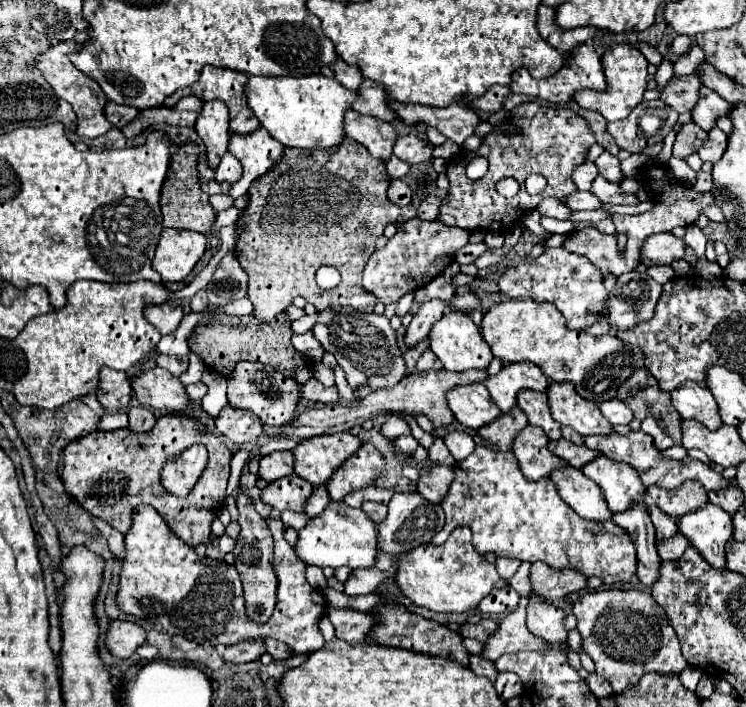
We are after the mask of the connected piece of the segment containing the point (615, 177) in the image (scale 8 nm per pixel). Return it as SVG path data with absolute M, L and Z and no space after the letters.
M603 152L597 160L595 160L595 166L599 170L599 174L609 180L609 182L619 182L623 178L621 174L621 168L619 168L619 160L615 156L611 156L609 152Z

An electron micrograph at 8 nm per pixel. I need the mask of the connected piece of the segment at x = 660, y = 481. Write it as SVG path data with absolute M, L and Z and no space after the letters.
M629 432L629 434L607 434L607 436L585 436L585 446L591 450L599 450L603 456L615 460L615 462L625 462L629 466L633 466L643 482L645 488L657 484L663 486L667 490L673 490L677 486L681 486L685 480L699 480L707 492L711 490L721 490L729 484L729 480L725 480L721 474L717 474L713 468L709 468L707 464L693 460L689 456L685 456L683 460L667 460L661 456L661 452L655 448L653 438L645 432Z

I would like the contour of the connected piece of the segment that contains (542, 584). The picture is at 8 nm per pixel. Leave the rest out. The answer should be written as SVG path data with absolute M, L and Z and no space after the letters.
M533 562L531 572L531 592L553 602L557 598L565 598L567 594L579 592L585 588L587 578L581 576L577 570L553 570L543 562Z

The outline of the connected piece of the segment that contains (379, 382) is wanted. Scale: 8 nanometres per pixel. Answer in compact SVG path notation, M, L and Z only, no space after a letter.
M331 306L329 310L317 312L317 316L313 336L319 340L323 350L337 358L351 388L365 384L373 388L391 388L405 376L405 360L399 352L395 330L389 326L385 316L363 314L351 306Z

